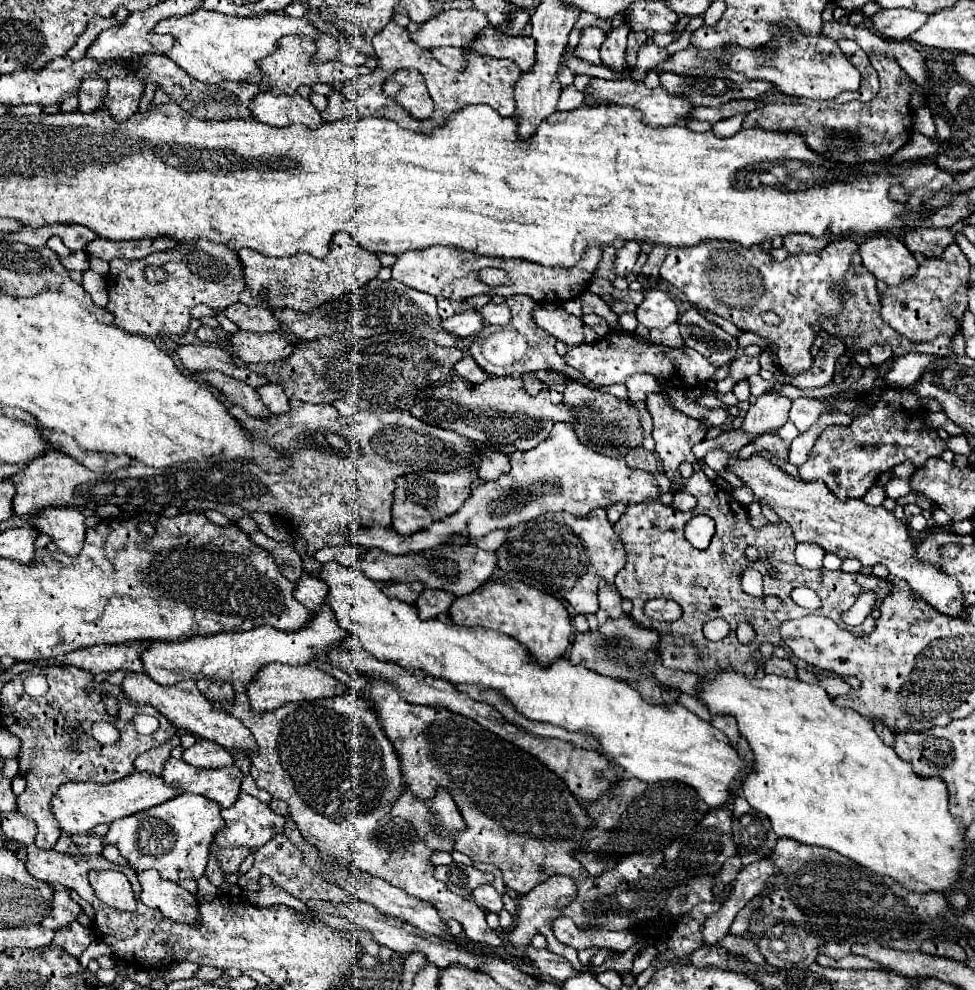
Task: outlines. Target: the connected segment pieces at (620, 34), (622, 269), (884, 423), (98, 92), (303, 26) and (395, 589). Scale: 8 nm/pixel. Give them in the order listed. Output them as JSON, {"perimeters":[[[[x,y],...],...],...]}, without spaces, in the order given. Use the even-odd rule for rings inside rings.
{"perimeters":[[[[620,26],[620,28],[614,28],[602,48],[600,48],[600,56],[602,56],[602,64],[608,66],[610,70],[622,74],[626,72],[626,60],[624,60],[624,52],[626,52],[626,38],[628,38],[628,26]]],[[[626,242],[622,248],[616,250],[616,260],[614,260],[612,272],[618,278],[624,278],[628,272],[634,270],[638,254],[640,254],[640,244],[638,242]]],[[[886,386],[878,402],[864,414],[858,414],[850,426],[830,426],[818,436],[808,460],[798,468],[798,476],[804,480],[822,480],[840,500],[862,498],[888,468],[904,460],[922,468],[928,458],[938,458],[946,450],[946,442],[934,430],[926,430],[922,418],[926,418],[926,410],[908,388]]],[[[98,78],[98,80],[88,80],[82,88],[80,88],[80,110],[82,112],[90,112],[90,110],[96,110],[104,96],[106,96],[106,86],[108,82]],[[92,84],[92,86],[88,86]]],[[[196,8],[192,14],[174,16],[158,22],[152,30],[154,34],[168,34],[176,40],[176,44],[164,54],[174,60],[182,70],[204,84],[216,84],[222,80],[232,82],[260,82],[262,74],[258,70],[258,60],[270,56],[276,50],[276,40],[286,34],[310,36],[316,40],[318,52],[314,54],[314,62],[334,60],[338,56],[338,42],[316,30],[312,22],[306,18],[290,18],[286,14],[264,14],[258,18],[238,18],[226,16],[218,12],[208,12],[204,8]]],[[[398,582],[398,584],[388,584],[388,588],[384,588],[384,592],[390,596],[390,598],[398,598],[398,600],[404,600],[404,602],[410,602],[414,604],[416,598],[418,598],[418,590],[414,590],[410,584],[406,582]]]]}

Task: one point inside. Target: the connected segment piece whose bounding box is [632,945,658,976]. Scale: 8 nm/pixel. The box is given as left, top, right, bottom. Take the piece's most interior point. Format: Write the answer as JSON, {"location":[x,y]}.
{"location":[641,961]}

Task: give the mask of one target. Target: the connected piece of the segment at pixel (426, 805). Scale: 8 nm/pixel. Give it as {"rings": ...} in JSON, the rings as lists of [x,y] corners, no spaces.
{"rings":[[[404,788],[402,794],[398,796],[398,800],[394,802],[390,814],[408,820],[408,822],[414,826],[418,838],[422,838],[422,842],[426,842],[426,846],[428,846],[430,850],[452,852],[452,850],[454,850],[454,848],[452,848],[452,842],[454,842],[454,840],[452,840],[452,830],[454,830],[454,832],[462,832],[462,830],[466,828],[466,822],[464,822],[464,818],[462,818],[462,814],[460,814],[458,806],[454,804],[454,800],[450,798],[450,794],[448,794],[446,788],[444,788],[444,790],[440,788],[440,790],[434,794],[434,798],[430,798],[430,800],[420,800],[420,798],[416,798],[408,788]]]}

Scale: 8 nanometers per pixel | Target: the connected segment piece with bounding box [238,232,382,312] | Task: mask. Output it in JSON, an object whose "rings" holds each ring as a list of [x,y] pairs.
{"rings":[[[338,232],[330,244],[330,252],[326,258],[314,258],[310,254],[292,254],[284,258],[270,258],[264,254],[258,254],[256,250],[242,248],[238,250],[238,256],[244,266],[244,278],[246,288],[252,290],[254,296],[266,290],[266,298],[270,298],[270,308],[294,308],[300,312],[312,310],[314,306],[320,306],[324,302],[330,302],[344,292],[356,290],[358,286],[364,286],[372,278],[376,278],[378,270],[382,268],[376,254],[370,254],[350,234]]]}

